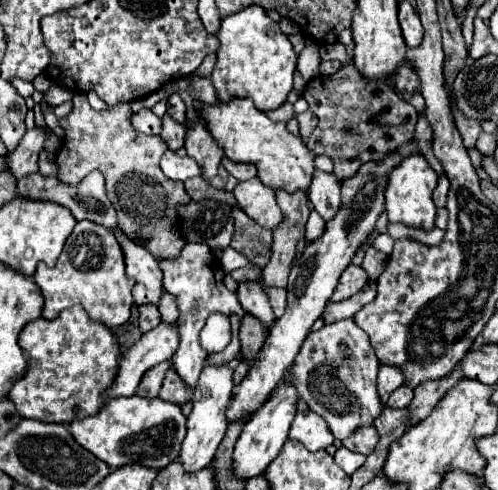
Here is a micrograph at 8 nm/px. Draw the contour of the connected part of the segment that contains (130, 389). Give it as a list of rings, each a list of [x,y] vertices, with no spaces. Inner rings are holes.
[[[161,322],[155,330],[141,336],[141,340],[125,352],[121,358],[121,374],[117,374],[117,382],[105,392],[105,398],[133,396],[143,374],[163,360],[171,360],[173,352],[179,346],[179,326],[177,322],[167,324]]]

